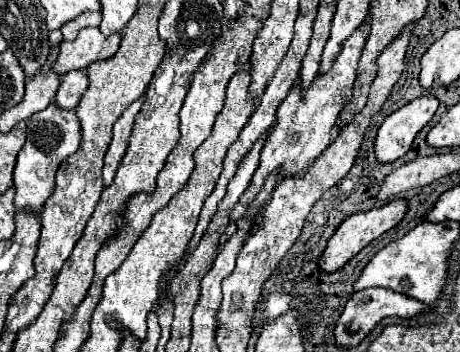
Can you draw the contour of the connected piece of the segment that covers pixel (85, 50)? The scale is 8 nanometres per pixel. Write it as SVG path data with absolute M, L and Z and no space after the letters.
M86 27L78 33L74 41L60 43L60 55L52 69L64 75L72 69L86 69L96 61L110 59L112 55L116 55L120 39L120 33L104 35L98 27Z

